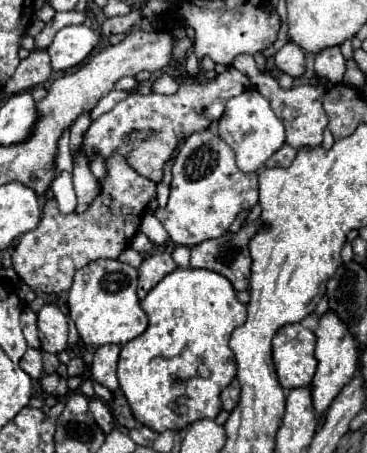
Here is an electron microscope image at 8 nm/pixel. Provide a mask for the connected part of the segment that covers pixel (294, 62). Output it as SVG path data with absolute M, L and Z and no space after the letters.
M286 42L276 54L274 54L274 62L276 66L290 74L290 76L302 76L304 70L306 70L306 58L304 58L304 52L302 48L298 48L294 42Z

